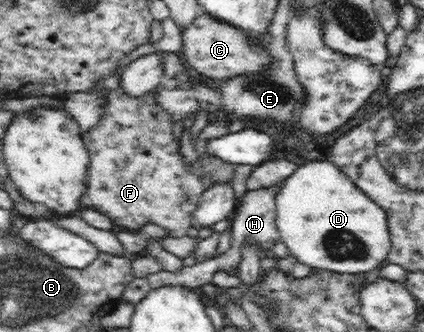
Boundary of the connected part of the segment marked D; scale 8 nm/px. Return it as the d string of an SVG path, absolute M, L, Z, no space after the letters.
M307 162L281 182L276 229L297 263L333 273L367 274L383 266L391 243L387 214L332 162Z

